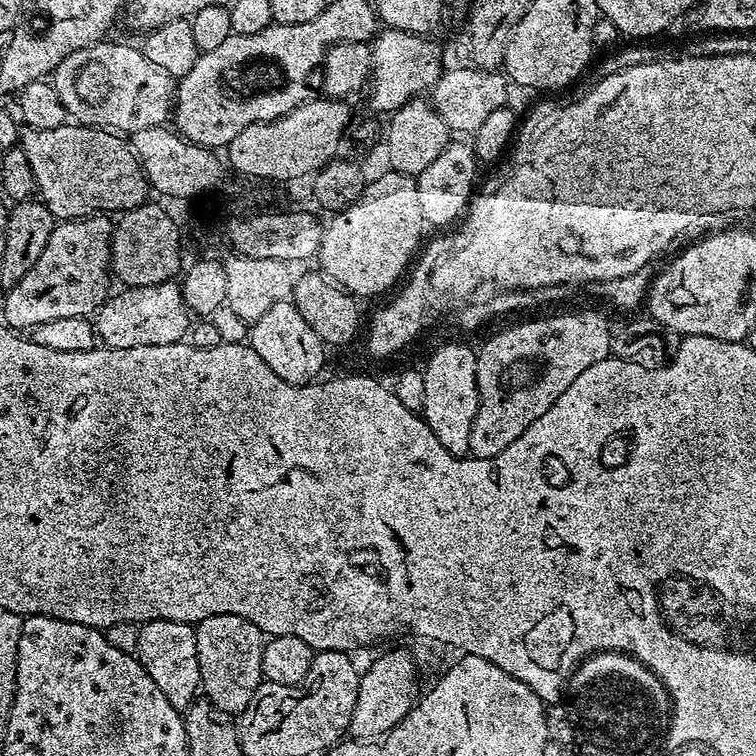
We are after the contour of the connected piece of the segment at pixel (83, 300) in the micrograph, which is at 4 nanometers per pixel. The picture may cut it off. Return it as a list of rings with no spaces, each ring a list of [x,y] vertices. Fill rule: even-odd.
[[[104,214],[57,223],[50,242],[46,242],[46,250],[34,262],[34,270],[5,291],[3,323],[14,330],[31,330],[42,322],[54,322],[54,318],[91,317],[110,292],[113,227],[113,221]]]

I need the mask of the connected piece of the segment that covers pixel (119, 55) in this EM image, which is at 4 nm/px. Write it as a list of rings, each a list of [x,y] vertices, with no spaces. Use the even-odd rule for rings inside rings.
[[[97,42],[74,50],[50,77],[50,83],[62,98],[69,117],[75,123],[131,134],[147,128],[167,125],[174,104],[173,77],[154,66],[139,47]]]

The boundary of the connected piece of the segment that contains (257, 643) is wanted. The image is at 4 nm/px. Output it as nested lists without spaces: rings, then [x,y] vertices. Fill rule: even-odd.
[[[214,614],[201,624],[195,625],[200,667],[200,687],[207,703],[217,713],[239,714],[246,710],[250,698],[260,689],[262,674],[262,650],[265,634],[254,622],[238,614]]]

